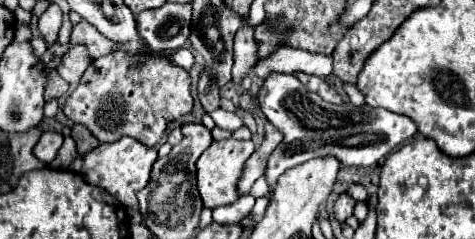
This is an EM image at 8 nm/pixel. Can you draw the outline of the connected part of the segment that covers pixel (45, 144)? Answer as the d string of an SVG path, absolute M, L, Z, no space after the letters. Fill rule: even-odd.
M43 132L41 138L39 138L39 142L37 142L35 148L33 148L33 154L35 154L41 162L49 164L49 162L57 156L61 144L63 144L63 136L61 136L61 134L57 134L57 132Z

